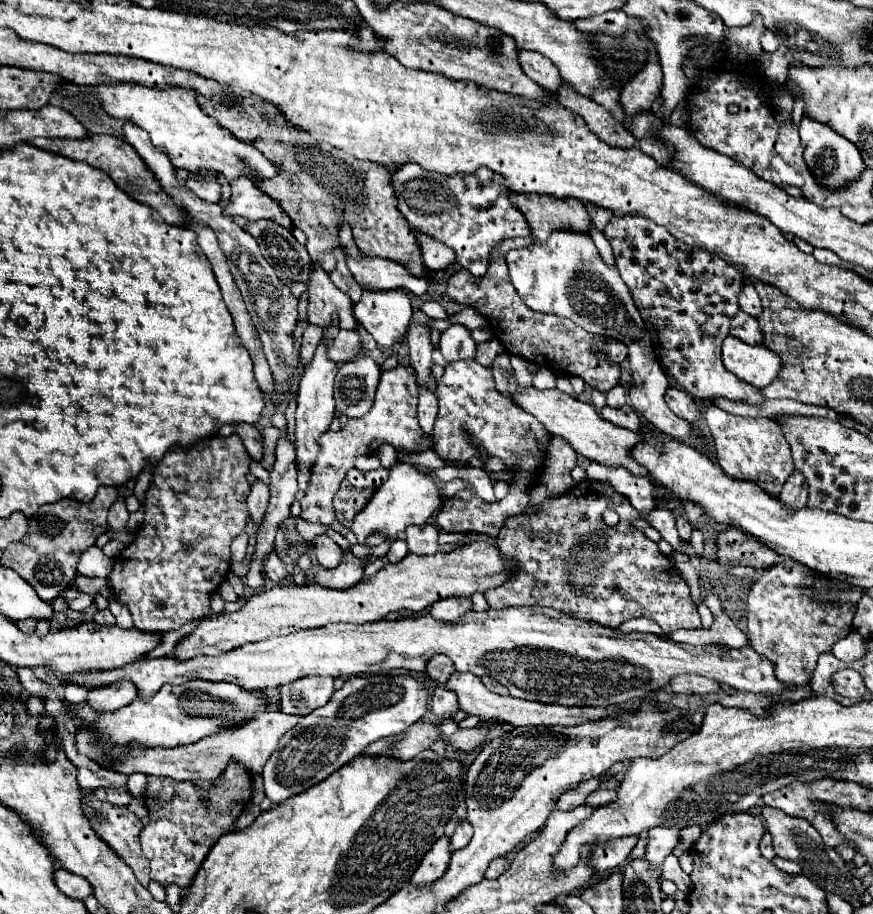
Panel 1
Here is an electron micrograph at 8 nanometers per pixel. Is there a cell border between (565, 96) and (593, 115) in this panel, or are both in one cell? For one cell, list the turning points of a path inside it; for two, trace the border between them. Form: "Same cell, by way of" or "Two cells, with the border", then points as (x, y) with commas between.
Same cell, by way of (582, 102)

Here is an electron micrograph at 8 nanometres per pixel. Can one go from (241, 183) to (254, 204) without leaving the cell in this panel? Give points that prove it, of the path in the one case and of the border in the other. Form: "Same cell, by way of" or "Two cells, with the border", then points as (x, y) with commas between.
Same cell, by way of (248, 194)

